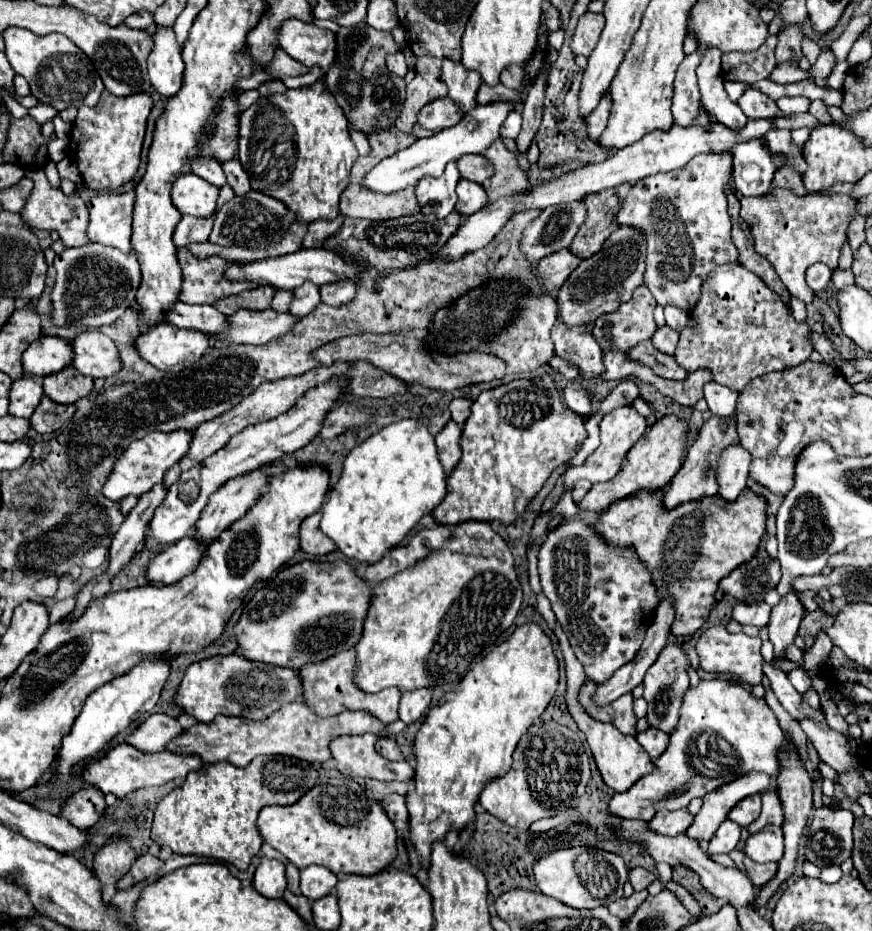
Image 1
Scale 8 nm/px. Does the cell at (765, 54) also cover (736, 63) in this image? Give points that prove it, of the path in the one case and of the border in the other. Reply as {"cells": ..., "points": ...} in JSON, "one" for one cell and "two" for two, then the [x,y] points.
{"cells":"one","points":[[748,58]]}

